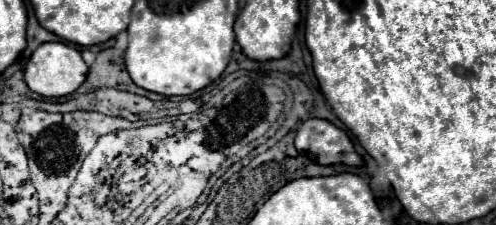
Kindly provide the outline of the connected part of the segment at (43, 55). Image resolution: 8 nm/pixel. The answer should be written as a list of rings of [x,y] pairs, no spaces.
[[[43,43],[35,49],[35,53],[31,55],[31,59],[25,65],[25,81],[29,85],[31,91],[43,95],[43,97],[65,97],[69,93],[73,93],[87,77],[89,67],[85,65],[81,53],[67,45],[67,43]]]

